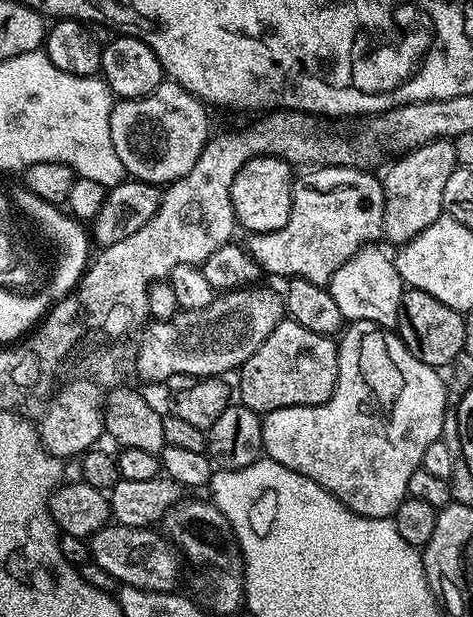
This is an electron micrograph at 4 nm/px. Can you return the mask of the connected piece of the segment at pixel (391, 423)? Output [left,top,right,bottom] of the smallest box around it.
[262,322,446,519]

